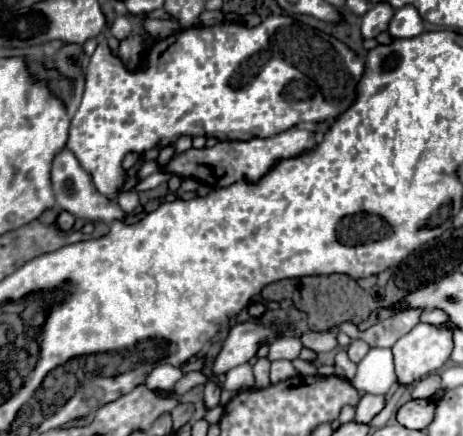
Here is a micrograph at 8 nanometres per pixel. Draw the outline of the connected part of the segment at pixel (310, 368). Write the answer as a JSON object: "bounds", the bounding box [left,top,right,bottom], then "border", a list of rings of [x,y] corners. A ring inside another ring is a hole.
{"bounds":[292,358,318,376],"border":[[[299,358],[292,361],[292,364],[302,376],[316,376],[318,375],[317,367],[309,362],[303,361]]]}

